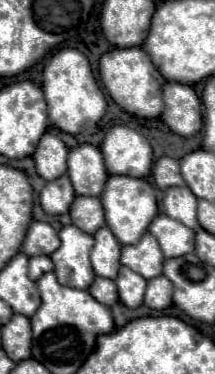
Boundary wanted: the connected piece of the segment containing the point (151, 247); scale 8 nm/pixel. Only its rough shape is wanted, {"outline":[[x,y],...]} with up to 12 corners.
{"outline":[[145,232],[123,246],[121,264],[145,280],[163,270],[163,252]]}

